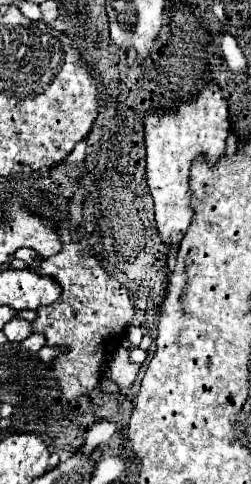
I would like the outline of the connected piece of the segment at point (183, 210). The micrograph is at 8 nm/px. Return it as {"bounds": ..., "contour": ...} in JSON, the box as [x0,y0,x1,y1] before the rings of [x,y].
{"bounds":[146,84,230,252],"contour":[[[216,84],[200,90],[200,94],[188,102],[182,102],[176,112],[148,112],[146,114],[146,180],[156,206],[156,224],[162,242],[172,252],[180,246],[180,240],[190,224],[190,198],[188,198],[188,172],[190,164],[202,156],[212,166],[226,152],[226,138],[230,134],[228,104],[220,96]]]}

